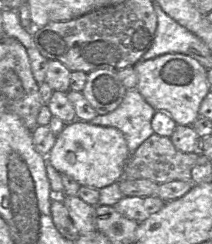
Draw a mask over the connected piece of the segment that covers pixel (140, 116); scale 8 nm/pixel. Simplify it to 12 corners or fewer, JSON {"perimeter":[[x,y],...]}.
{"perimeter":[[134,88],[92,125],[121,131],[131,155],[154,134],[156,110]]}

